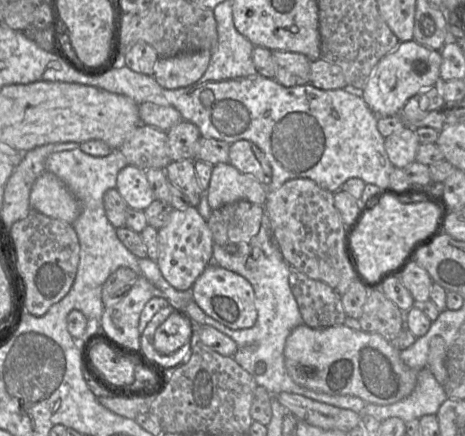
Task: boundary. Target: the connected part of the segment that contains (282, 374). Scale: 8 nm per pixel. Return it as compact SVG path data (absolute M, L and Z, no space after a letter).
M266 211L258 234L249 242L241 243L236 248L225 248L215 244L213 263L235 272L251 283L258 311L257 322L251 328L230 329L203 312L195 301L191 301L188 306L185 306L185 315L193 324L209 325L233 339L238 345L233 359L253 376L258 386L264 387L272 395L282 392L298 394L360 414L366 405L362 399L350 395L330 395L311 390L295 382L287 371L284 357L286 339L296 327L304 323L289 284L290 265L285 261L272 237Z

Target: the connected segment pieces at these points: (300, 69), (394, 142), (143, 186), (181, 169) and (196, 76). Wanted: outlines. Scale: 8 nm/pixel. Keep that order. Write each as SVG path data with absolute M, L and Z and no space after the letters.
M272 51L275 63L275 80L285 86L309 84L311 62L305 55L294 52Z
M405 127L385 138L384 147L390 162L396 168L404 169L415 161L420 145L416 129Z
M127 165L120 170L115 187L128 207L144 211L156 198L146 176L146 170Z
M195 160L172 161L164 169L168 181L178 187L189 199L190 205L197 207L204 197L196 171Z
M211 51L160 57L154 64L153 78L166 89L178 89L196 83L208 68Z

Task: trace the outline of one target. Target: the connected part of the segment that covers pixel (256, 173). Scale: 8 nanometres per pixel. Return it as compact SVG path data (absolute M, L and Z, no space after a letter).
M239 140L230 144L229 164L254 177L265 187L272 181L272 169L265 154L250 141Z

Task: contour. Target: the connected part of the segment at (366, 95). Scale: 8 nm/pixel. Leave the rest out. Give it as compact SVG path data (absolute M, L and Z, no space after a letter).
M416 41L400 42L373 68L360 96L379 118L399 116L406 102L423 90L434 87L440 79L441 54Z

